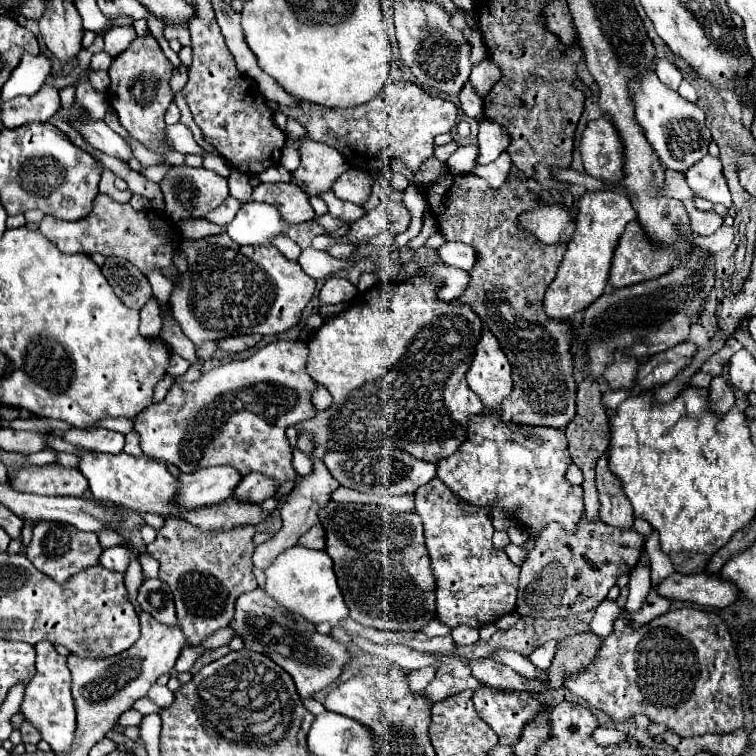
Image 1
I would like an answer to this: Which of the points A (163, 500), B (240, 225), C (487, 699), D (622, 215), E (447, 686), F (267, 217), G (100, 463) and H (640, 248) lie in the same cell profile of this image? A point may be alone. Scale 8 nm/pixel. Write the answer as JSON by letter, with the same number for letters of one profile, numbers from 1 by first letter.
{"A":1,"B":2,"C":3,"D":4,"E":5,"F":2,"G":1,"H":6}

